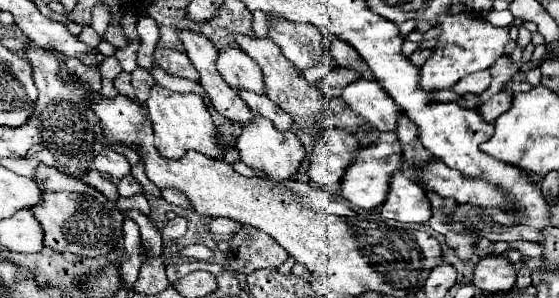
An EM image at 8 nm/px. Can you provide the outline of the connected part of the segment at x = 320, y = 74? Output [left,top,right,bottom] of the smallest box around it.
[301,60,334,83]

